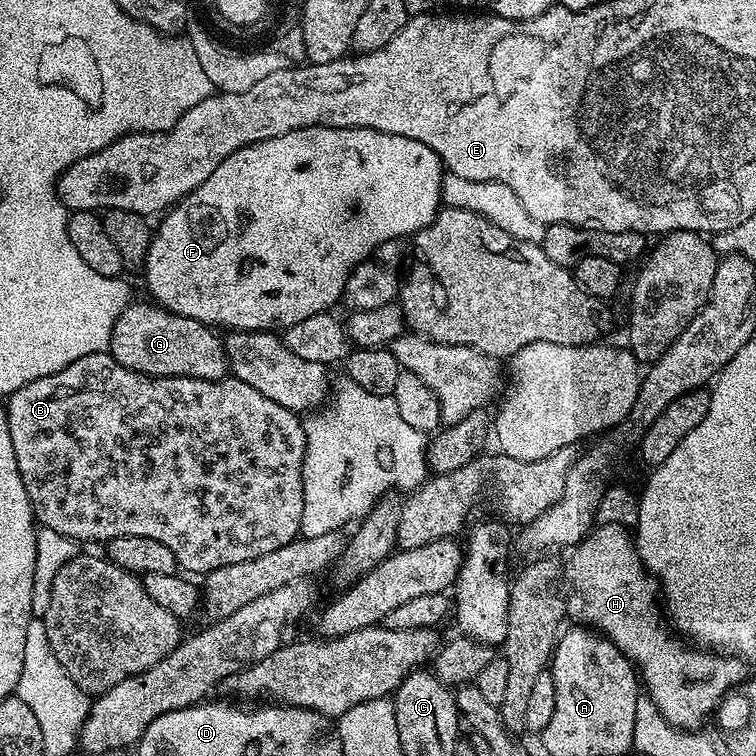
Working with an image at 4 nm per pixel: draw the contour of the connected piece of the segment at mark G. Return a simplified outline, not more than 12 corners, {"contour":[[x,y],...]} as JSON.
{"contour":[[128,303],[107,351],[143,376],[222,380],[223,339],[155,303]]}

